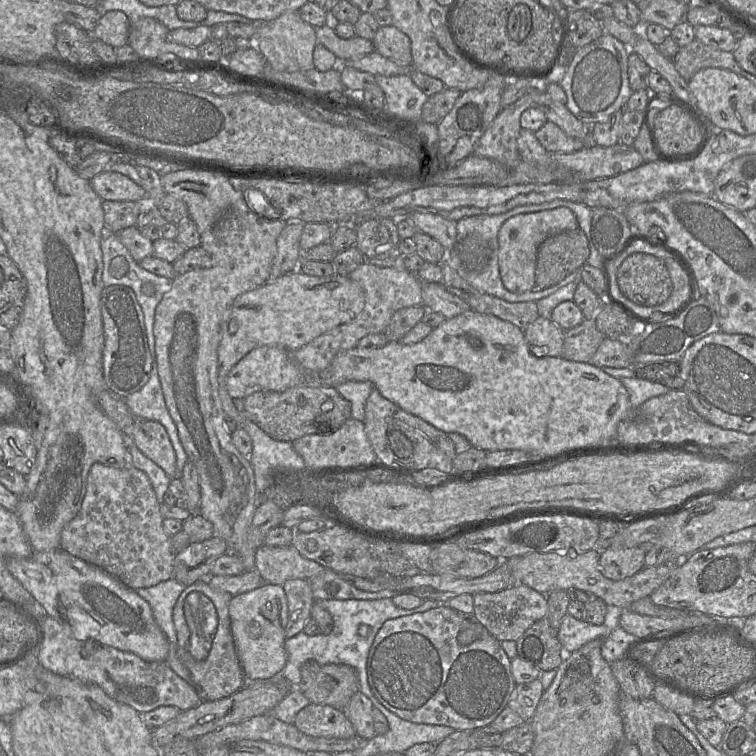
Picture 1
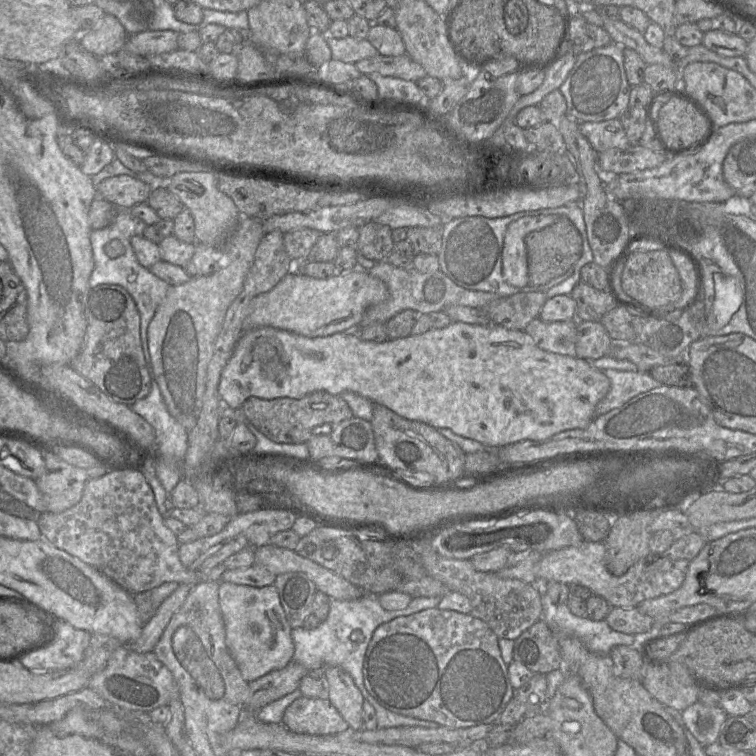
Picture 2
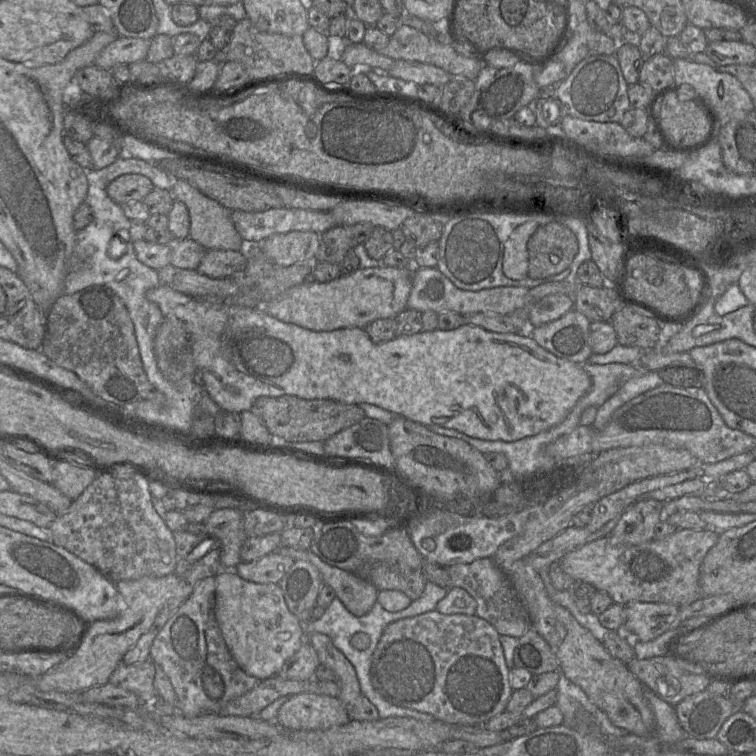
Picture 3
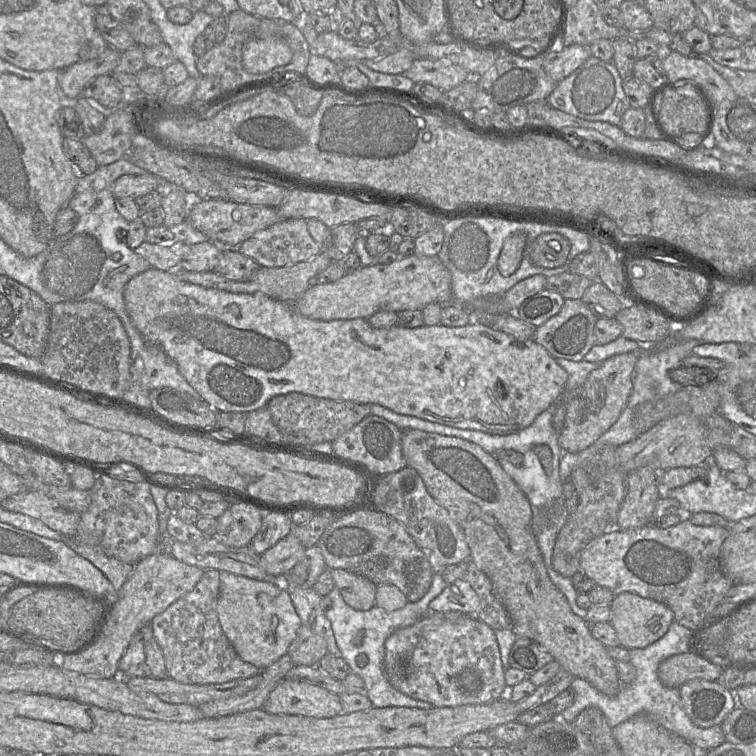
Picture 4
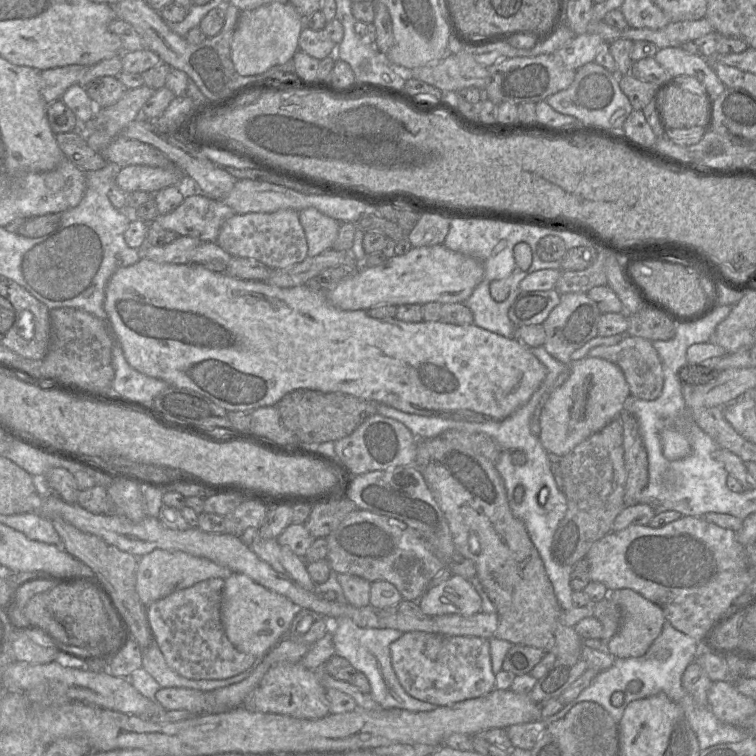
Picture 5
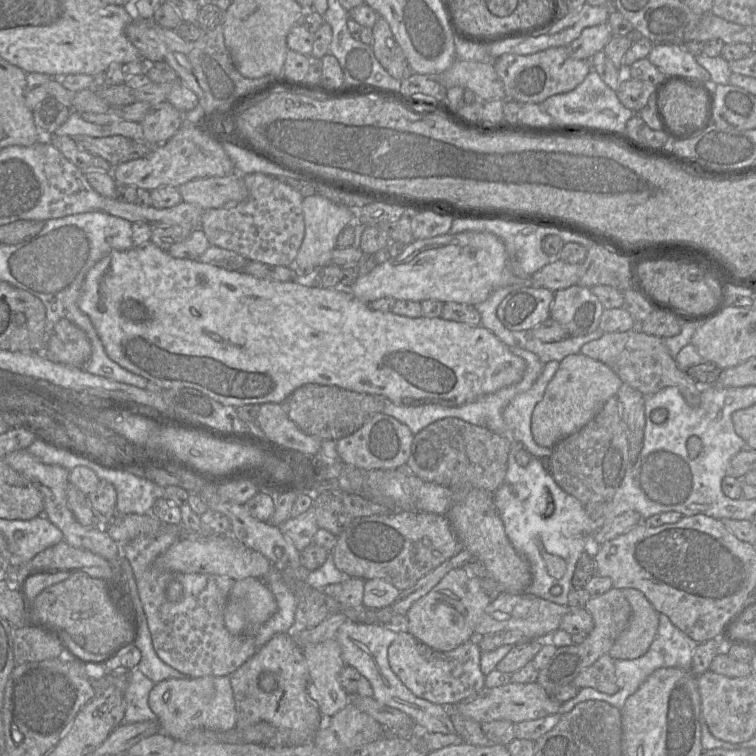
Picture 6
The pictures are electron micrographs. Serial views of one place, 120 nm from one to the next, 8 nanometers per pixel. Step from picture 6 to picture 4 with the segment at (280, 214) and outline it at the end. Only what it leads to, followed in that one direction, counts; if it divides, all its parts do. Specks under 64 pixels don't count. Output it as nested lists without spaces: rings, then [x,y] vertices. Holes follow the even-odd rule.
[[[288,218],[259,230],[238,246],[238,250],[254,259],[260,267],[284,267],[309,260],[322,251],[307,228],[307,219]]]

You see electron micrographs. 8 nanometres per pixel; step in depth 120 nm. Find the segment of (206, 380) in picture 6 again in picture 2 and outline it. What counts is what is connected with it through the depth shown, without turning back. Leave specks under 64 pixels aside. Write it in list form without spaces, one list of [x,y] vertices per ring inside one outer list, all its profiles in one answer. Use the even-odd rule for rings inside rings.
[[[452,322],[442,329],[431,329],[420,335],[388,339],[382,343],[362,340],[355,330],[335,333],[325,337],[309,338],[273,327],[247,329],[238,339],[234,351],[222,371],[218,391],[226,410],[240,409],[242,404],[250,397],[300,399],[317,391],[324,391],[338,396],[344,392],[353,392],[369,399],[374,404],[389,408],[408,420],[422,422],[436,429],[450,429],[459,436],[478,441],[485,446],[503,447],[525,440],[543,441],[566,430],[586,428],[595,418],[595,408],[607,395],[610,387],[609,378],[587,360],[542,350],[524,330],[510,330],[497,324],[479,326],[463,322]]]

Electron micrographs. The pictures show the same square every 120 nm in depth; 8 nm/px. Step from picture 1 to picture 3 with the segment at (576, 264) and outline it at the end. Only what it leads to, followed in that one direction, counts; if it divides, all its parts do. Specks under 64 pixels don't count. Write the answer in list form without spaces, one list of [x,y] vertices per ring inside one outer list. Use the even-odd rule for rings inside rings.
[[[558,222],[540,224],[527,242],[528,271],[533,279],[544,279],[569,268],[578,252],[576,235]]]

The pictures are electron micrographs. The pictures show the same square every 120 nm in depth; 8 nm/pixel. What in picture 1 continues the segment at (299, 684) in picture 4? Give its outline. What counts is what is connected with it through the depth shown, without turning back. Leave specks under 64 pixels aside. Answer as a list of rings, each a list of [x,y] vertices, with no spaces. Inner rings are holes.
[[[313,702],[297,713],[293,725],[302,733],[313,737],[346,739],[357,735],[343,710]]]

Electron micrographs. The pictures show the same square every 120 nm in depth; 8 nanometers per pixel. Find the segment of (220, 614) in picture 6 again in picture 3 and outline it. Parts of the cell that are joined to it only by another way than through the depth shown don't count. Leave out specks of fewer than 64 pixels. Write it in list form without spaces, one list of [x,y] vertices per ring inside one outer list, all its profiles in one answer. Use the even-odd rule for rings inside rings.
[[[216,576],[201,580],[189,598],[166,622],[155,638],[150,659],[160,665],[170,679],[178,699],[177,711],[192,718],[203,714],[220,714],[225,705],[252,690],[259,680],[243,671],[231,655],[216,619]]]

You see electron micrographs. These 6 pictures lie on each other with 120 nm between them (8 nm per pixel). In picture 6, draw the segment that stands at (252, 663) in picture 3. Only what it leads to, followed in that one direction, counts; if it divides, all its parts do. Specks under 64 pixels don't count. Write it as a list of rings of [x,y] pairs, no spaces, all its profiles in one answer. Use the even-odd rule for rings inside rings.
[[[245,578],[236,581],[230,591],[224,624],[234,635],[253,632],[277,609],[276,599],[263,579]]]

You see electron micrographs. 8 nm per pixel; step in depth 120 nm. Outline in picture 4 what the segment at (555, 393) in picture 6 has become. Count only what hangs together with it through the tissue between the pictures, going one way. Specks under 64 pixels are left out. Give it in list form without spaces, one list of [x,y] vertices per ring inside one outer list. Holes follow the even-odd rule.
[[[641,349],[605,360],[593,370],[581,387],[566,398],[566,414],[559,432],[559,445],[564,452],[579,453],[591,446],[617,421],[632,393],[632,373]]]

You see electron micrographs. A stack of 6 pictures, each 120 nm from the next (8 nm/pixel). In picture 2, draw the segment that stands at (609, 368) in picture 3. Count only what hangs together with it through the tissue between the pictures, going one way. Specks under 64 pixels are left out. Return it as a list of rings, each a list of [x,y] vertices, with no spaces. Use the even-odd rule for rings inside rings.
[[[601,370],[610,380],[611,387],[607,395],[597,404],[595,417],[619,408],[635,396],[660,387],[649,372]]]

